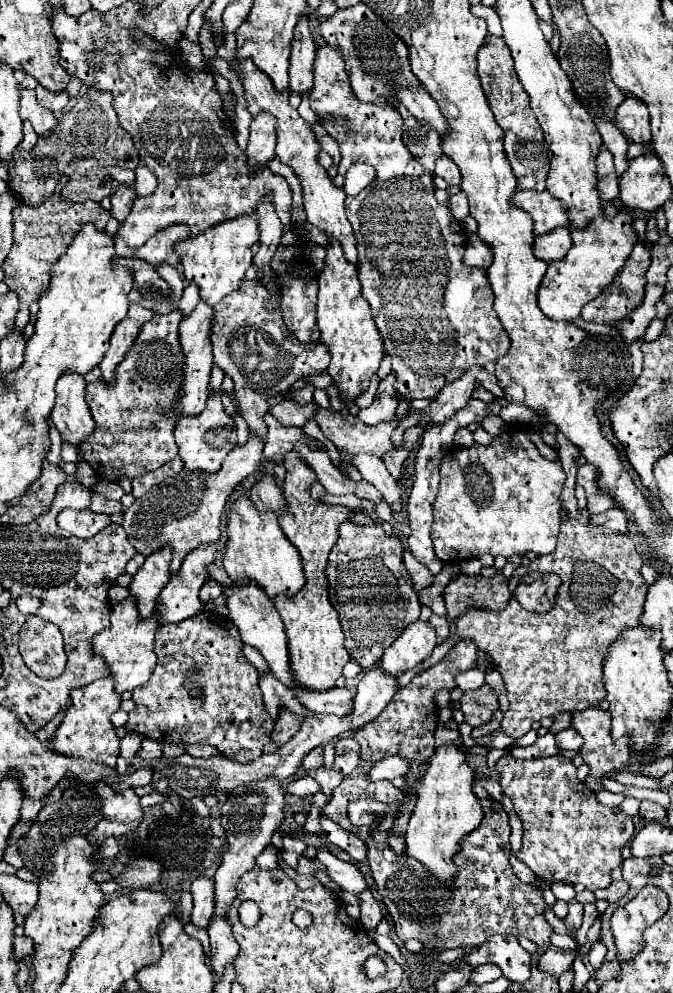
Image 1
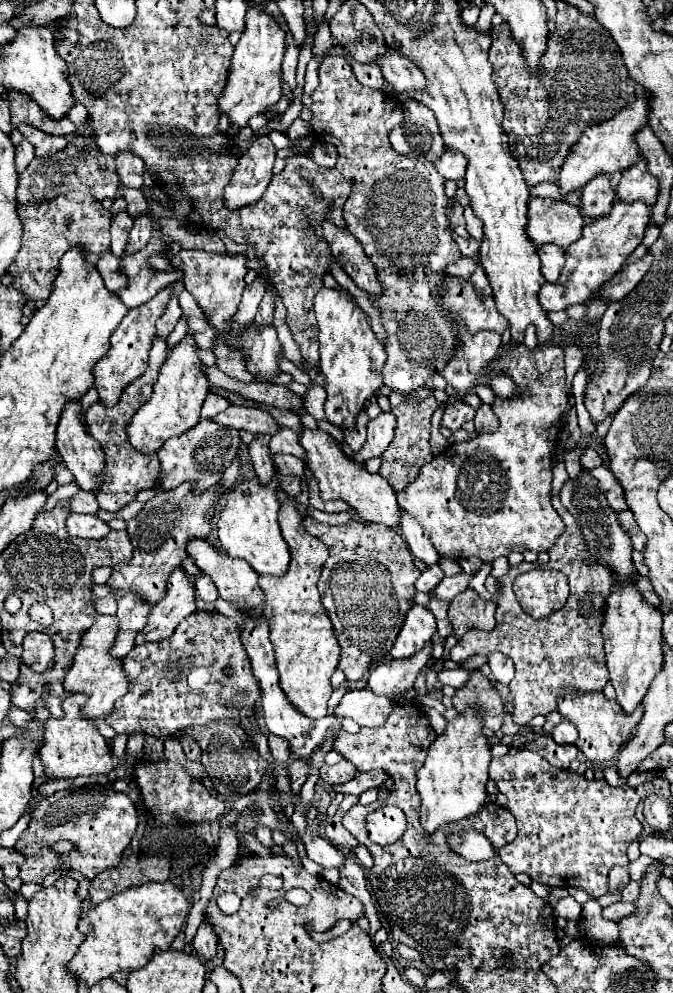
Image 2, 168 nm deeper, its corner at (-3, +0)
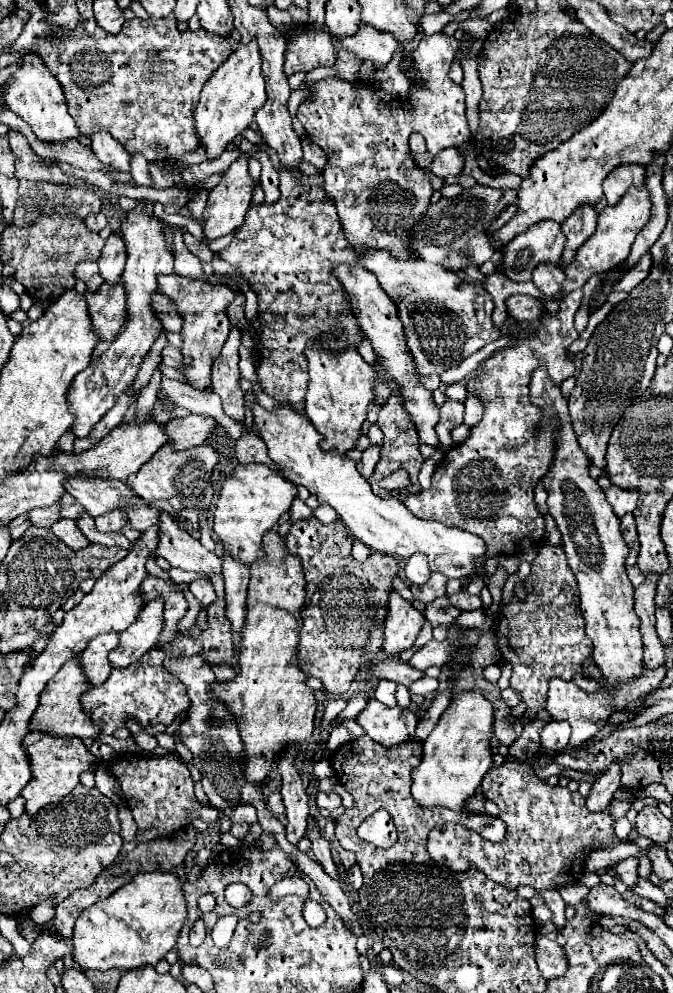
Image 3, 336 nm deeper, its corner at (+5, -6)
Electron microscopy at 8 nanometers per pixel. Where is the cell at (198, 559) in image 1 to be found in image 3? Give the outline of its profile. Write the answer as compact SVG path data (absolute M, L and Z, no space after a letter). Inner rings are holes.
M158 600L144 604L136 622L120 634L118 646L108 654L112 668L126 668L140 660L158 640L160 628L164 624L164 604Z

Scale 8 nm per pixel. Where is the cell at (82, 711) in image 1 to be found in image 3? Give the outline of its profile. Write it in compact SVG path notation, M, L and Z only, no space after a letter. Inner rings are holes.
M30 732L24 736L22 744L26 750L30 768L32 768L32 780L20 792L20 796L26 800L24 806L26 806L28 818L32 818L40 808L68 796L80 782L80 774L96 766L94 756L88 752L88 748L78 738L52 738L48 734Z

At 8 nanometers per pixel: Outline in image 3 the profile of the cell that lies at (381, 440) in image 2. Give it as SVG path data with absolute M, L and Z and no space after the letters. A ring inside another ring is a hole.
M370 446L370 448L362 454L362 460L356 464L356 468L358 468L358 472L368 480L368 478L372 476L372 472L374 472L378 460L380 460L380 448L378 448L378 446Z

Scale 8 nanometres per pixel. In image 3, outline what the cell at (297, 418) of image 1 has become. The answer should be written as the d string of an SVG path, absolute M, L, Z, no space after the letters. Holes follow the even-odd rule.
M188 414L186 418L174 418L164 424L168 444L172 444L176 452L204 444L214 430L216 422L204 414Z

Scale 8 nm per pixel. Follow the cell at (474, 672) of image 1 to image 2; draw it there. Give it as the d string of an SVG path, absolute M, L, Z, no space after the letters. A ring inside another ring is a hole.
M454 668L454 670L442 670L438 674L438 680L442 684L448 684L448 686L454 686L454 688L460 688L460 686L466 686L468 678L470 678L470 670L466 668Z

